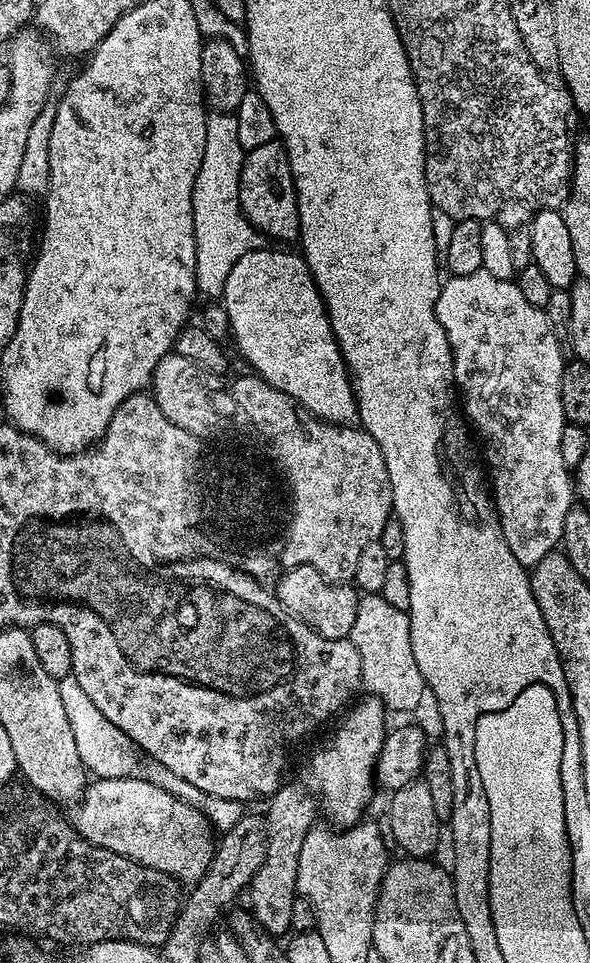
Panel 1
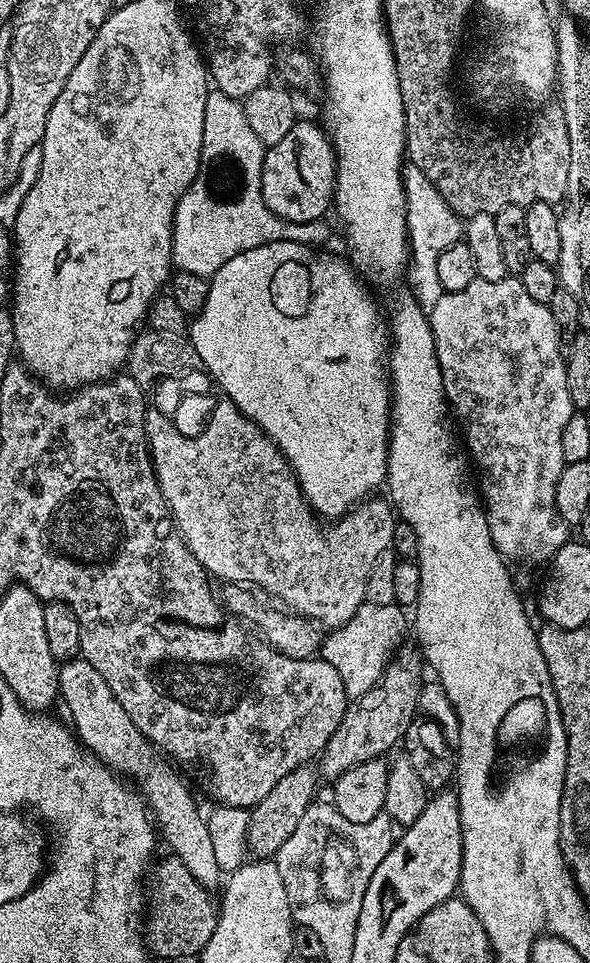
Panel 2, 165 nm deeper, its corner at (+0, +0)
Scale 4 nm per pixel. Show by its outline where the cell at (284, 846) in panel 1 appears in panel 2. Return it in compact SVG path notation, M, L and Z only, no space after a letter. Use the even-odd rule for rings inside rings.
M401 647L395 653L383 678L370 691L364 696L355 697L349 703L342 722L338 722L330 742L326 742L318 757L318 772L323 779L325 776L328 782L333 782L356 764L381 758L386 754L384 752L390 751L395 744L397 747L403 741L406 730L418 716L422 683L420 675L425 668L421 653L415 647L408 647Z

